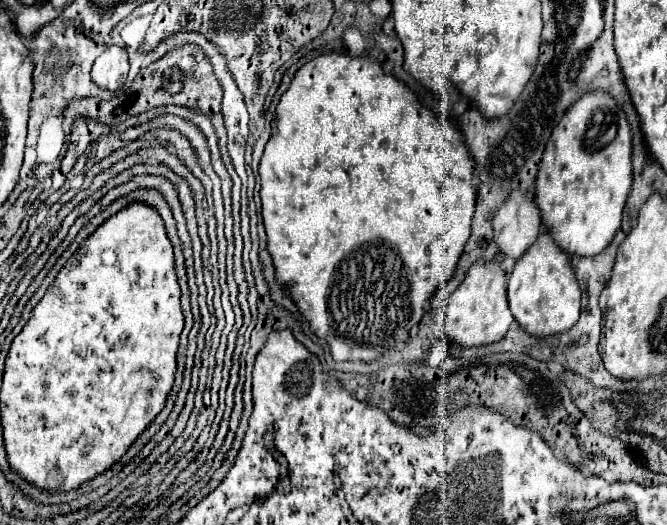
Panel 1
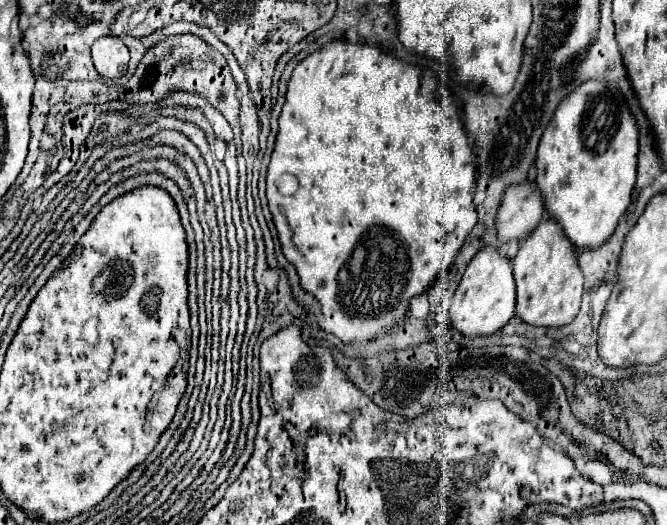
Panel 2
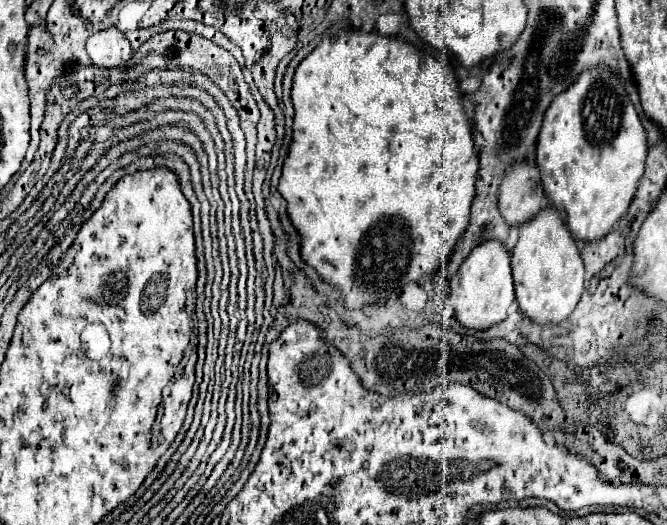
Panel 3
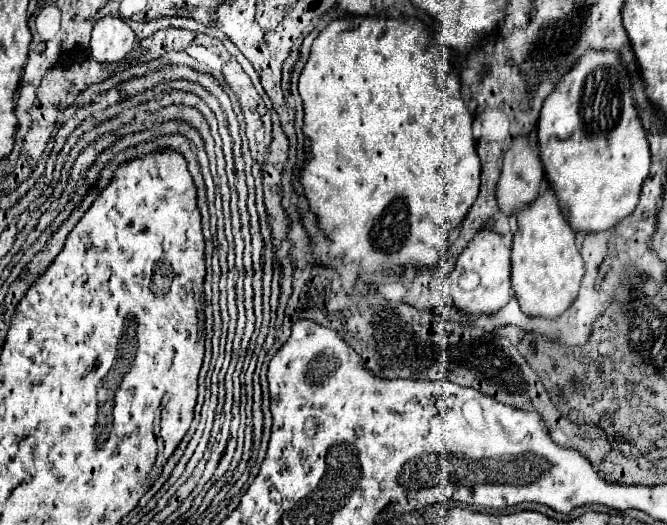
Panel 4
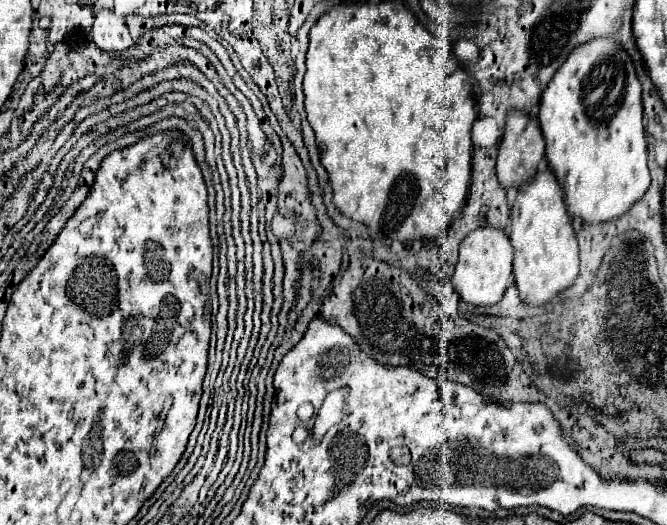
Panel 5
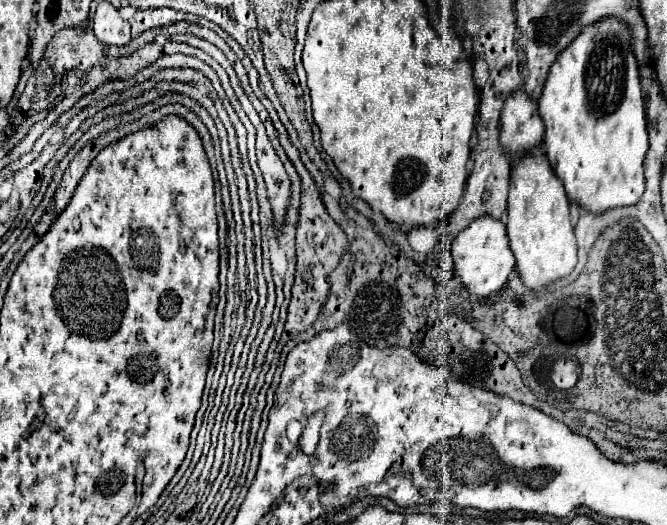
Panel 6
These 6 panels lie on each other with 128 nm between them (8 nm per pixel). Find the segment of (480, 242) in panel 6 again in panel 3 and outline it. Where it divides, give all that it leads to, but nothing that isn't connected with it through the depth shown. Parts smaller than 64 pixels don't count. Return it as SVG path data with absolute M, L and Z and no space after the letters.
M486 240L476 246L470 256L462 262L460 270L450 282L450 302L454 306L454 318L464 328L486 330L508 316L510 306L514 304L514 284L510 252L498 240Z

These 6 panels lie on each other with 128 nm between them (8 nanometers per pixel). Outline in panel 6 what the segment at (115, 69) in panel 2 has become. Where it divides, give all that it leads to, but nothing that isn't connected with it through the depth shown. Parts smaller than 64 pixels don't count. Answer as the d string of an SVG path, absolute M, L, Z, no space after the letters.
M102 2L94 14L92 22L94 34L102 44L124 46L130 42L130 24L120 16L120 12L110 4Z

